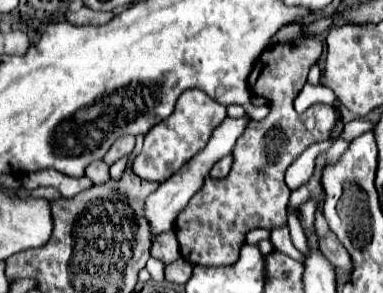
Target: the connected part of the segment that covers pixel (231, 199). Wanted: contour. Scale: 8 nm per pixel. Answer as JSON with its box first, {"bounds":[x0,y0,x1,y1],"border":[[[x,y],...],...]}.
{"bounds":[174,38,338,266],"border":[[[302,38],[296,40],[292,46],[286,44],[278,44],[272,48],[266,48],[260,58],[254,64],[254,70],[248,78],[250,90],[256,94],[262,94],[270,100],[270,114],[260,120],[260,122],[250,122],[250,126],[244,130],[244,134],[238,138],[238,144],[234,146],[234,166],[230,170],[230,174],[226,178],[212,178],[208,176],[208,182],[204,182],[204,186],[200,188],[198,194],[192,196],[192,200],[188,202],[188,206],[178,214],[176,224],[174,224],[174,232],[180,244],[180,252],[182,258],[198,264],[198,266],[228,266],[228,264],[236,264],[238,254],[242,244],[246,244],[246,234],[254,228],[280,228],[286,224],[286,204],[290,198],[290,188],[284,182],[284,172],[286,168],[314,142],[326,140],[330,138],[336,122],[338,122],[338,114],[334,110],[334,106],[330,104],[314,104],[310,106],[304,114],[298,114],[292,106],[292,100],[296,98],[296,94],[302,90],[302,86],[306,84],[306,76],[310,70],[310,64],[318,62],[322,54],[322,42],[318,38]]]}

